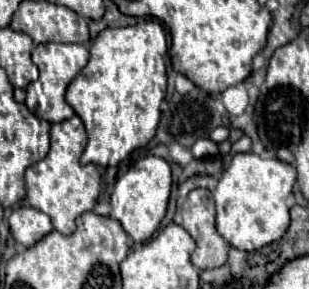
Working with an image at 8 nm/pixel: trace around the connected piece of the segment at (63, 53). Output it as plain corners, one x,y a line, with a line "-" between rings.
55,42
39,44
32,52
31,59
39,70
39,78
37,78
37,82
31,82
27,86
27,100
25,100
27,108
35,116
39,116
39,118
43,118
43,120
47,120
51,124
71,118
75,112
65,102
65,90
67,90
69,82
87,64
87,60
89,60
87,46
83,46
83,44
55,44

